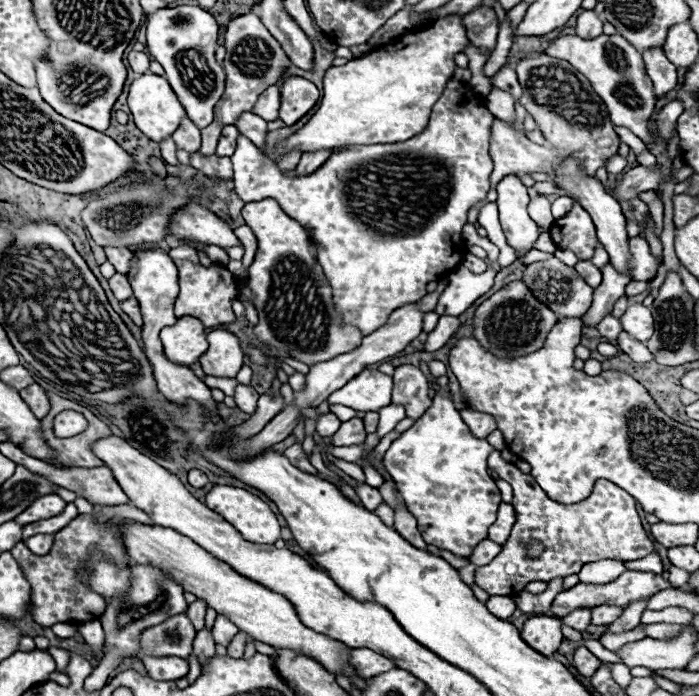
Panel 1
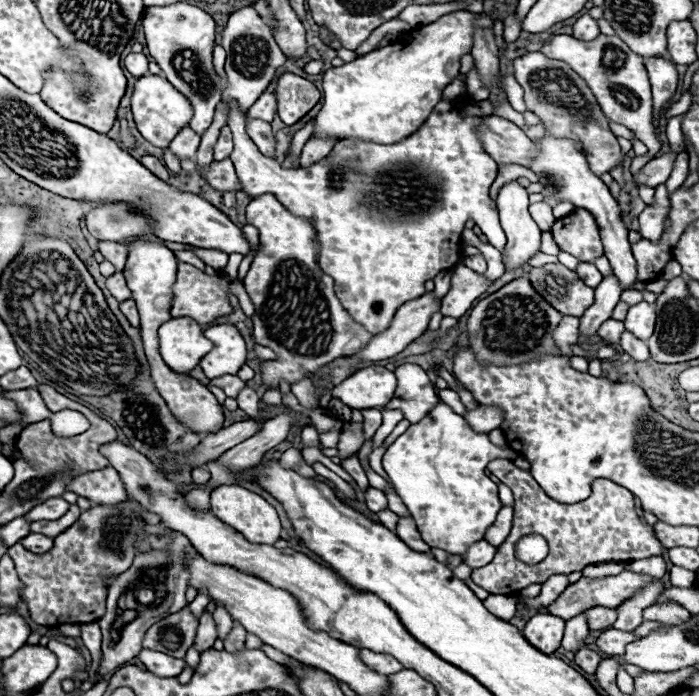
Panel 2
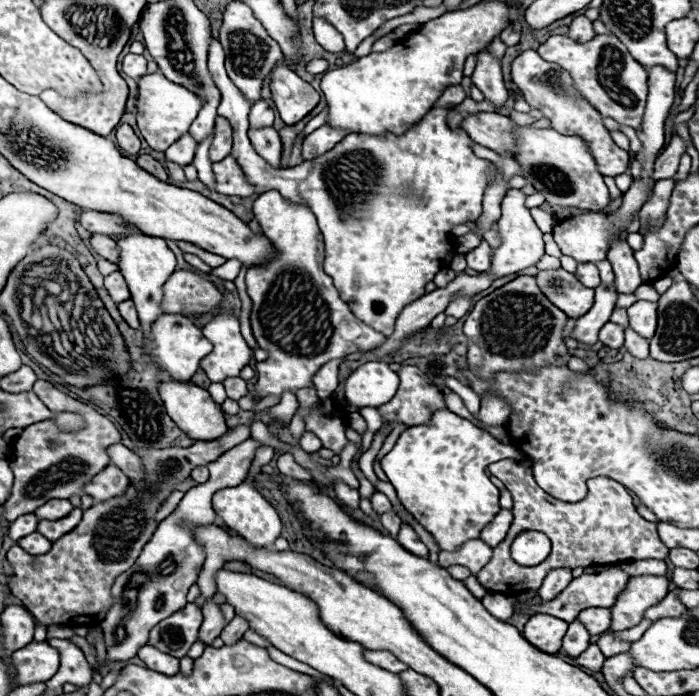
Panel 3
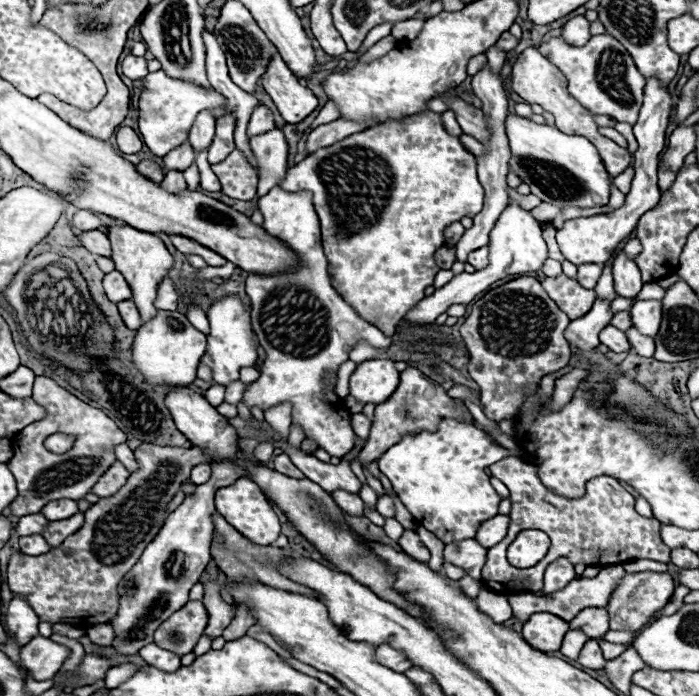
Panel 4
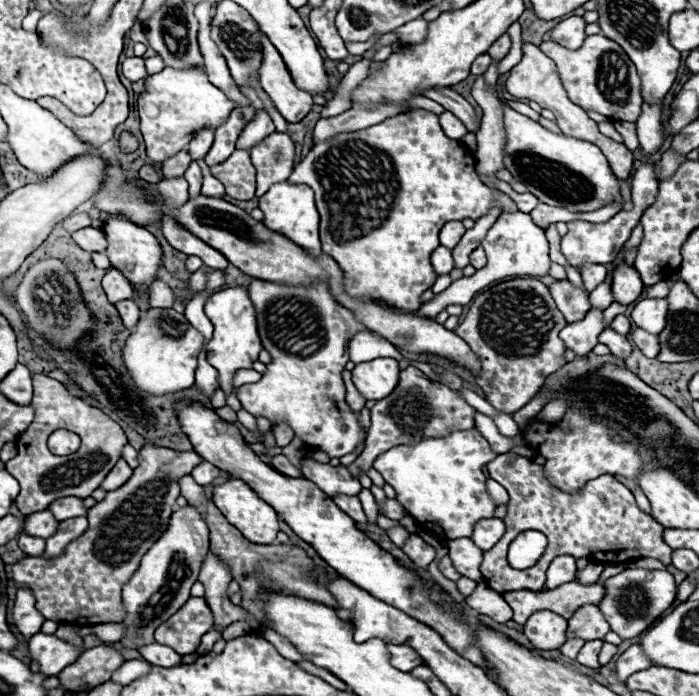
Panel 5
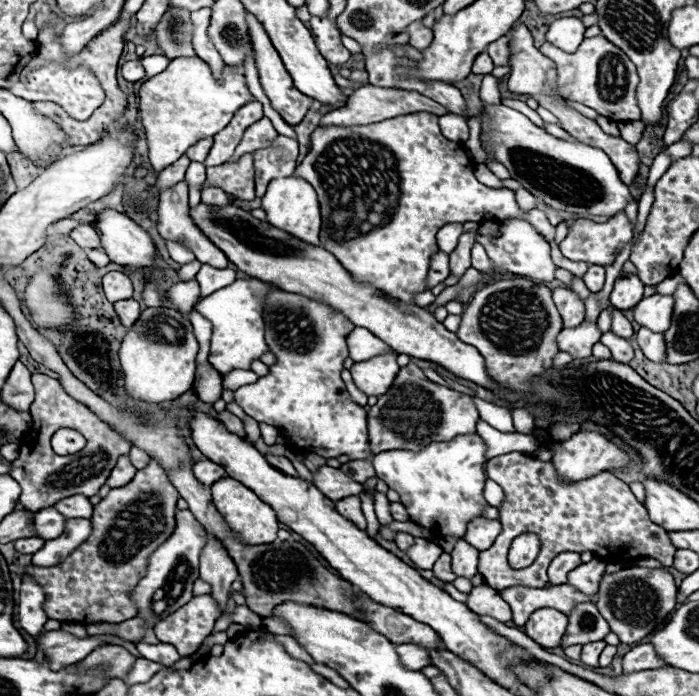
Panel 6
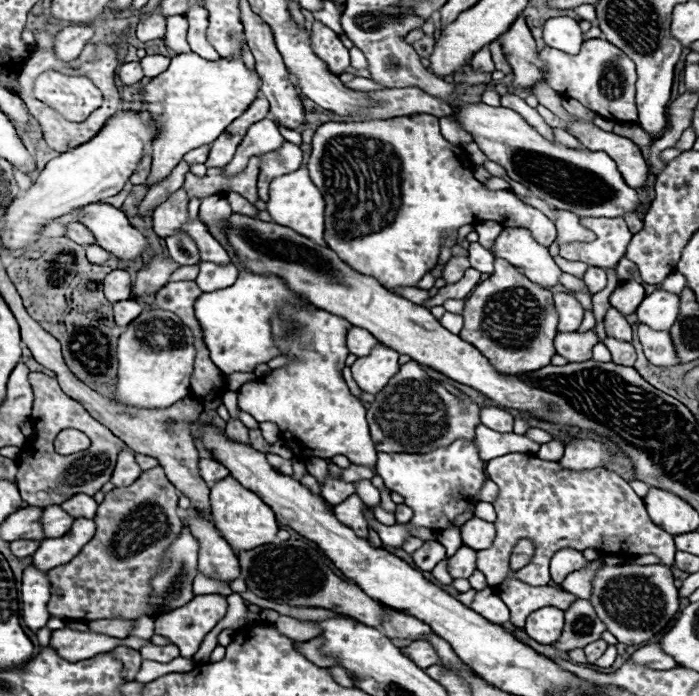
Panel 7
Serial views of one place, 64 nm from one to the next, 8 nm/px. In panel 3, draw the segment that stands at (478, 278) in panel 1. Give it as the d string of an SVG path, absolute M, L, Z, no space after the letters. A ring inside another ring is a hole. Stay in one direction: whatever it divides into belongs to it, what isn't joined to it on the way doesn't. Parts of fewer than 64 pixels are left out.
M456 298L448 304L446 308L446 316L454 316L454 318L462 318L466 312L470 310L470 298Z

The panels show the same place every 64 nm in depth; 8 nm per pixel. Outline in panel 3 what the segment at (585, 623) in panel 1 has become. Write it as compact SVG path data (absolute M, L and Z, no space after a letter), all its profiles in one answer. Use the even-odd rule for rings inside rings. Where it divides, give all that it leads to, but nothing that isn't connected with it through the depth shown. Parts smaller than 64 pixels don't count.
M576 620L570 622L568 632L566 632L566 636L564 636L562 650L564 650L568 656L576 658L576 656L582 654L582 650L584 650L588 644L590 644L590 634L586 632L586 628L584 628L580 622L576 622Z

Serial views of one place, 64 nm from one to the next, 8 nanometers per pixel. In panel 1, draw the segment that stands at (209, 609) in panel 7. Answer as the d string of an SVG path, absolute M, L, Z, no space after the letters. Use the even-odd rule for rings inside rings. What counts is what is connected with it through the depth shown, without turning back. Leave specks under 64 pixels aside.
M176 614L166 622L150 626L140 634L140 654L188 658L196 630L186 614Z

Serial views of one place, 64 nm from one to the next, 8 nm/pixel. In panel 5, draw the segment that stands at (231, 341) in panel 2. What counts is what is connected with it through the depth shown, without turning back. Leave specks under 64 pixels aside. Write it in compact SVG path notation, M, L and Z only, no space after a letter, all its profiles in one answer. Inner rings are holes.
M234 286L234 288L226 288L212 294L210 300L204 304L204 312L214 324L214 336L206 346L208 362L218 370L220 388L228 396L232 392L234 372L240 368L252 368L252 362L256 362L258 354L262 352L262 342L260 342L258 324L256 324L256 310L248 298L248 288Z

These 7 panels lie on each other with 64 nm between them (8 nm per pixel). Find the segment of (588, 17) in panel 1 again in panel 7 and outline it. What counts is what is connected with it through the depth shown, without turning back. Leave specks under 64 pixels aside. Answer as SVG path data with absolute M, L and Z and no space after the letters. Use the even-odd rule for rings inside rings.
M568 16L550 18L544 24L544 42L550 48L562 50L566 54L576 54L582 46L582 32L576 20Z

